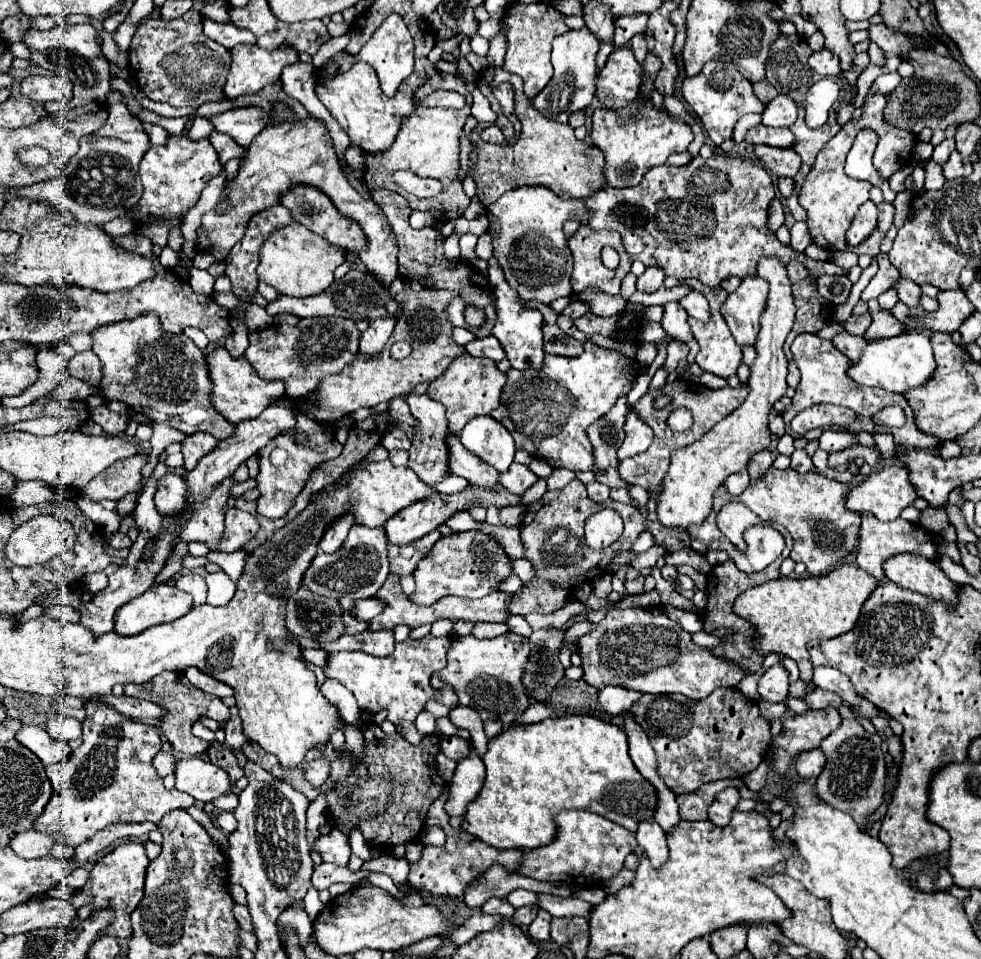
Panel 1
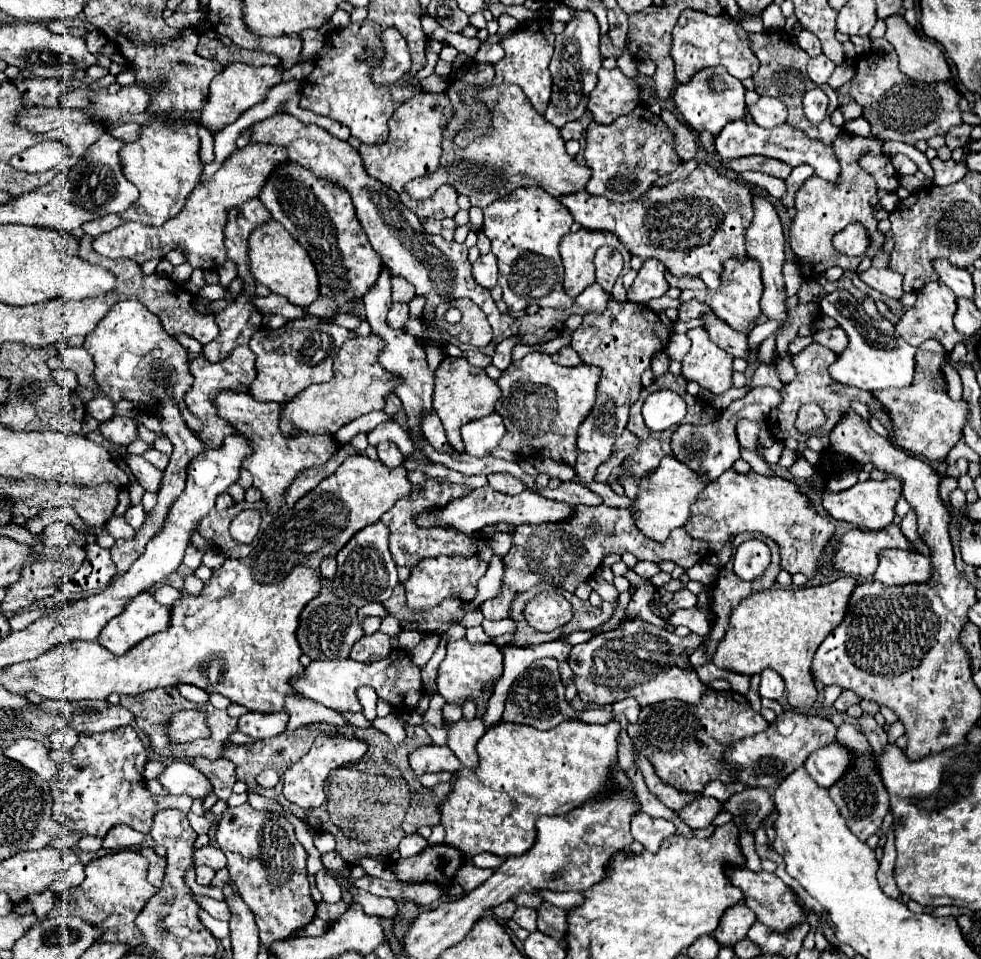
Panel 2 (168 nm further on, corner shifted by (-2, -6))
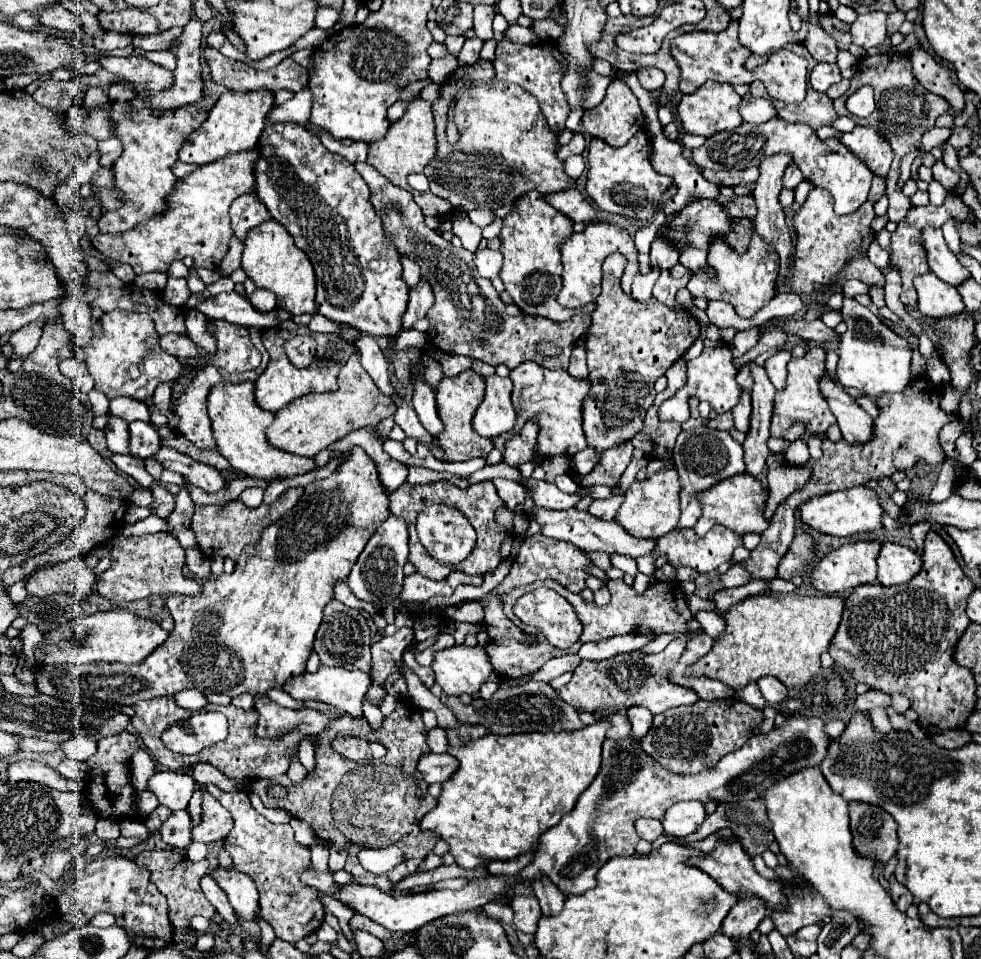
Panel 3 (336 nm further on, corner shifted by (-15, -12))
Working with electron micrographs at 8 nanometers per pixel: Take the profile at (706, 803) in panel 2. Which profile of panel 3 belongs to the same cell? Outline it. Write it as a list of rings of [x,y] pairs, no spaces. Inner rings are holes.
[[[680,801],[664,813],[664,819],[660,819],[660,823],[666,833],[676,835],[676,837],[680,835],[686,837],[694,833],[702,825],[704,819],[706,819],[706,809],[702,803]]]

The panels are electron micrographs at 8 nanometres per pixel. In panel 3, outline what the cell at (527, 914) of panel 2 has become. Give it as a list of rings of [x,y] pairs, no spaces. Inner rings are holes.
[[[514,895],[510,899],[510,907],[514,911],[514,927],[520,929],[522,933],[534,933],[536,931],[536,923],[542,915],[540,905],[536,903],[534,895]]]

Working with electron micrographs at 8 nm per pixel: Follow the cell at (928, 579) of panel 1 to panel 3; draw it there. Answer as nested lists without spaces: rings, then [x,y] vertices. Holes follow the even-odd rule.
[[[890,541],[882,543],[876,563],[878,563],[878,583],[886,587],[908,583],[922,567],[922,559],[916,555],[916,551]]]

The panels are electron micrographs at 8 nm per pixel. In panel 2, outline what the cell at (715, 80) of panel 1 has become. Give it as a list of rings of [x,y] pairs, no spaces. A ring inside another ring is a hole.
[[[707,67],[707,69],[699,71],[689,83],[677,87],[673,99],[675,99],[679,113],[683,115],[685,123],[689,123],[697,133],[709,131],[713,135],[719,135],[719,131],[727,123],[743,119],[747,113],[743,83],[739,79],[731,77],[727,73],[727,69],[723,69],[723,67]]]

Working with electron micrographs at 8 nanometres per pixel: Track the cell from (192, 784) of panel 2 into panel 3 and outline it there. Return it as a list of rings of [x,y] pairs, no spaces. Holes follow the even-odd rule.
[[[156,771],[150,777],[146,789],[158,797],[158,805],[176,811],[188,807],[196,785],[190,775],[180,771]]]

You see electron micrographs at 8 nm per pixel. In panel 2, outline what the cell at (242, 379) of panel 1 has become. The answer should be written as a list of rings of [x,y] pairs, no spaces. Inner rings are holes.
[[[237,347],[235,351],[229,353],[229,357],[225,357],[225,361],[219,361],[219,363],[209,363],[205,357],[195,357],[191,361],[189,367],[191,367],[191,373],[193,373],[195,381],[193,381],[193,389],[185,395],[185,403],[187,403],[187,407],[191,409],[193,415],[197,415],[199,419],[203,419],[207,423],[197,433],[197,437],[201,441],[205,441],[207,447],[219,447],[227,435],[237,433],[237,429],[229,421],[223,421],[223,417],[219,417],[213,399],[217,397],[219,391],[249,393],[251,381],[255,381],[255,377],[257,377],[257,371],[255,371],[253,363],[255,363],[255,353],[249,347]]]

